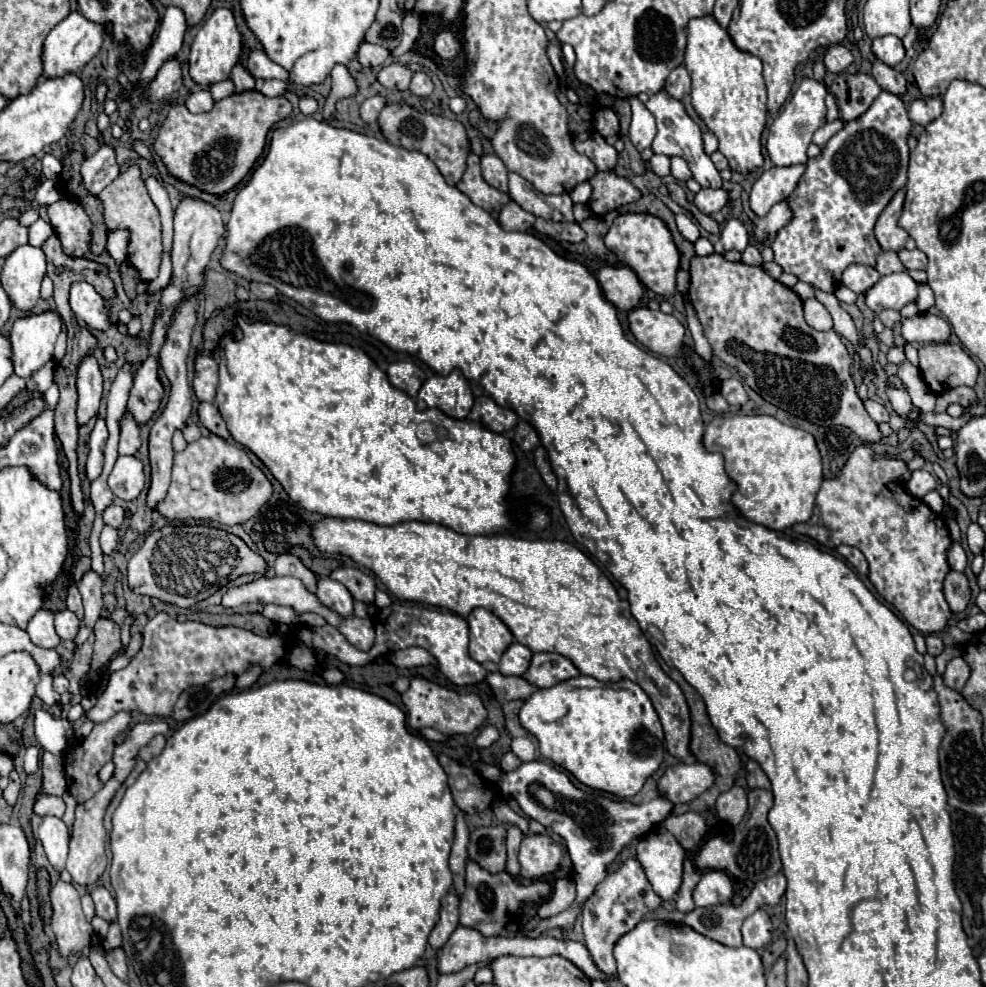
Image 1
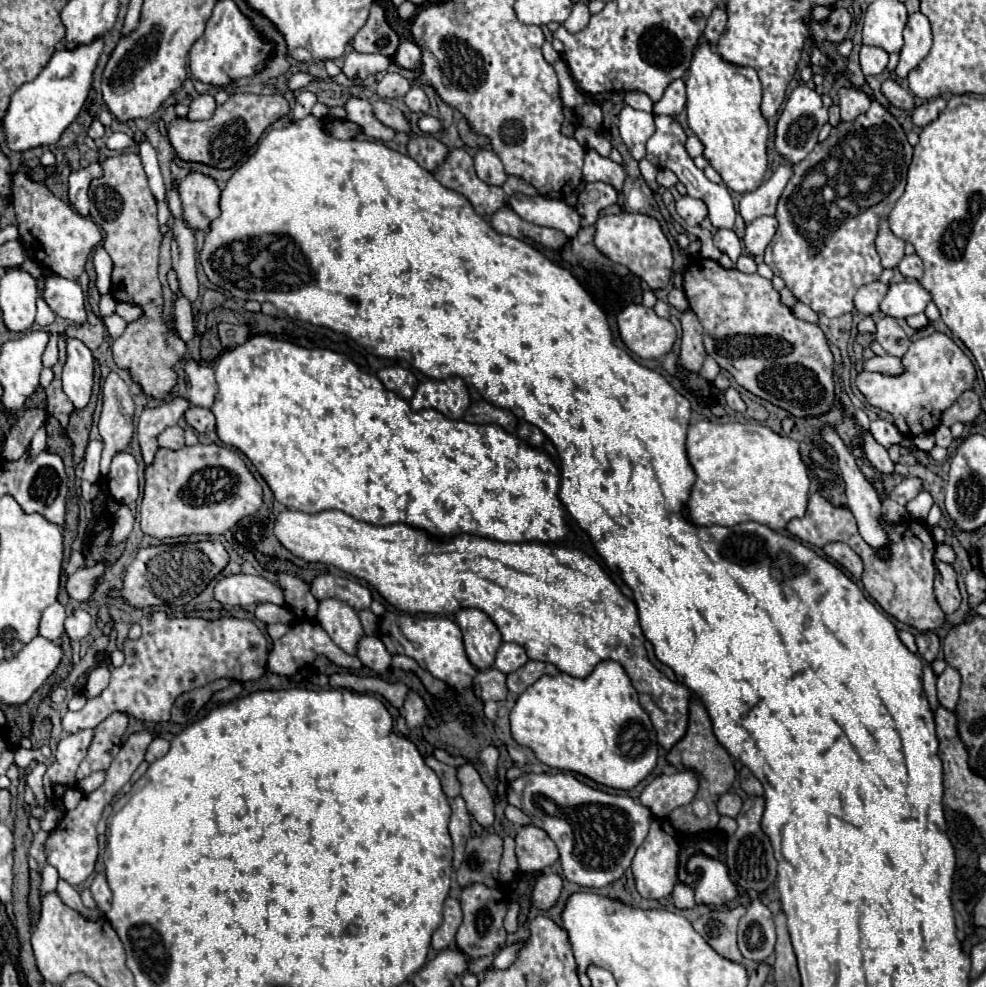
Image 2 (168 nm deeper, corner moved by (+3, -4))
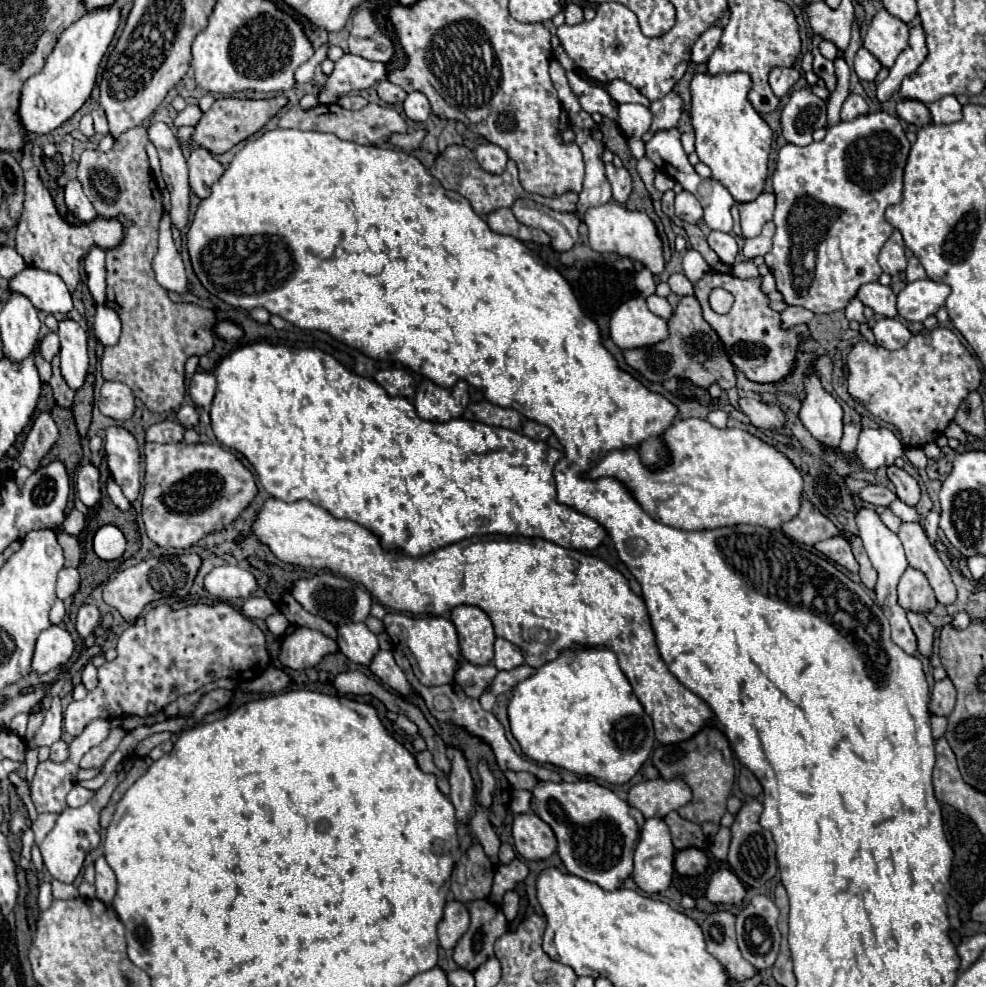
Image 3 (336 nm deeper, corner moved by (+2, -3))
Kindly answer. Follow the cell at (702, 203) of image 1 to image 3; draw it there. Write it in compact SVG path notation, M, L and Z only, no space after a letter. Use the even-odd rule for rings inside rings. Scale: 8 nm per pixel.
M682 190L676 194L676 216L688 224L698 224L702 220L702 206L690 192Z

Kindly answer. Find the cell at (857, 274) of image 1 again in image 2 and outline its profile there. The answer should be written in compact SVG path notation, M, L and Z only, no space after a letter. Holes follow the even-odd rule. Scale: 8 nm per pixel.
M873 281L869 285L863 285L855 293L855 307L863 315L875 315L879 313L879 305L887 293L889 285L883 285L879 281Z

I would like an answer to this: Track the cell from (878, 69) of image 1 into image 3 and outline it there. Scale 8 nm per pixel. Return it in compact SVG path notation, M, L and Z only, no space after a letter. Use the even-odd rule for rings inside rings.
M898 100L896 112L902 120L906 120L918 128L930 122L930 112L928 112L926 104L918 102L918 100Z

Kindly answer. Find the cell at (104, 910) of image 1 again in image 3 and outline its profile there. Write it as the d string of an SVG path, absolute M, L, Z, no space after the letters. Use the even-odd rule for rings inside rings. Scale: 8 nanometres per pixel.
M102 856L96 860L96 884L94 886L96 886L96 898L102 900L106 906L110 906L116 896L116 876Z

